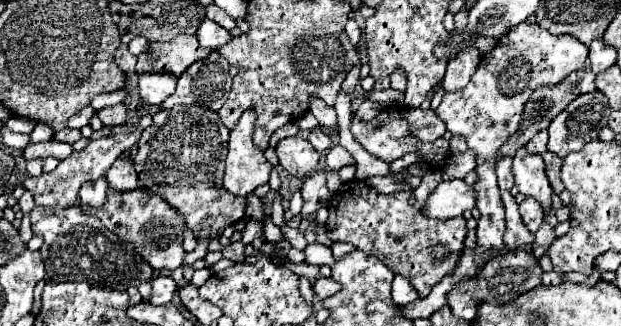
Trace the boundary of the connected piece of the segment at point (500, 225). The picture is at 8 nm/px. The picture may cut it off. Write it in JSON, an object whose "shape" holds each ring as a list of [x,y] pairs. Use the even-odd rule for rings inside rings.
{"shape":[[[518,24],[512,26],[496,44],[496,48],[482,56],[480,66],[476,68],[468,86],[458,92],[444,94],[440,106],[436,108],[438,116],[446,124],[446,130],[452,134],[462,134],[466,144],[476,156],[478,180],[474,182],[476,208],[480,210],[480,220],[476,228],[478,236],[478,254],[488,248],[502,248],[502,234],[506,228],[504,206],[500,200],[500,188],[494,164],[498,160],[500,146],[516,132],[522,108],[530,98],[532,90],[538,86],[552,86],[564,80],[570,72],[584,68],[588,58],[588,48],[574,40],[574,36],[552,36],[548,30],[538,28],[536,24]]]}

